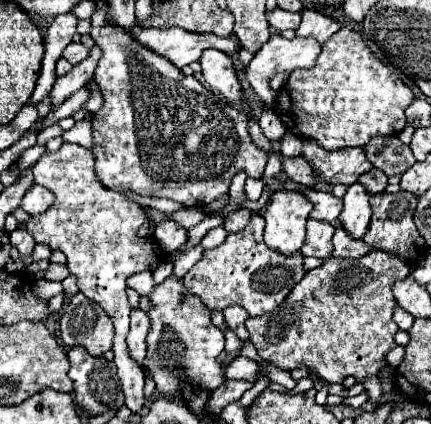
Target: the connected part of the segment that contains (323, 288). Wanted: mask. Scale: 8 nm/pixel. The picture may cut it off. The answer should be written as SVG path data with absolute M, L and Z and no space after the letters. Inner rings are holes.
M371 250L361 258L329 256L319 268L309 270L301 282L295 284L283 304L279 304L269 318L247 318L245 326L249 330L249 340L255 344L261 358L273 362L281 370L305 366L327 382L341 384L347 376L353 376L357 382L365 382L371 376L379 376L379 372L387 366L387 352L397 346L395 334L399 332L399 326L393 322L397 302L391 288L397 280L407 278L409 272L409 264L401 258L391 258L381 250Z

